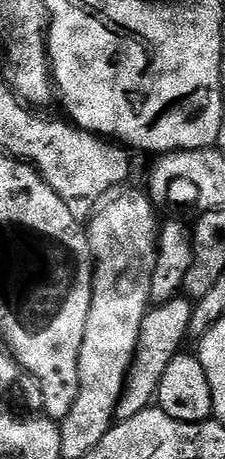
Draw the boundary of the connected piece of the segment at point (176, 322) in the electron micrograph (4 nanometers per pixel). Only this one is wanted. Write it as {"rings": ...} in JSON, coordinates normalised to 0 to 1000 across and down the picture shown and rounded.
{"rings":[[[791,643],[769,656],[649,671],[644,693],[618,712],[609,754],[591,765],[591,780],[556,819],[556,841],[520,880],[511,902],[520,917],[587,913],[596,904],[618,904],[618,895],[658,891],[684,880],[707,852],[707,832],[742,810],[742,791],[760,791],[760,782],[778,782],[787,771],[809,767],[818,752],[804,749],[840,734],[858,667],[853,654]]]}

